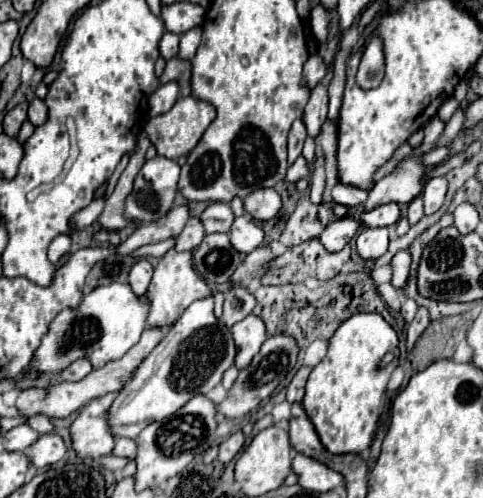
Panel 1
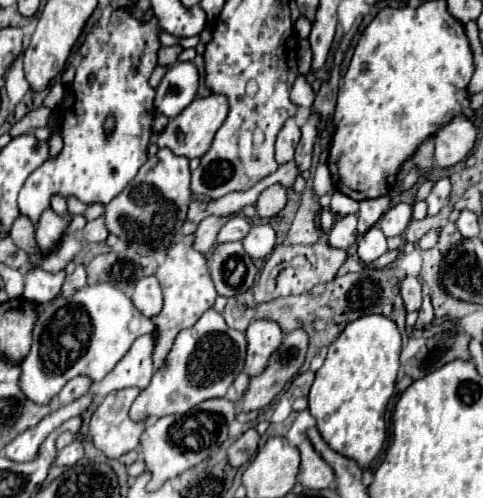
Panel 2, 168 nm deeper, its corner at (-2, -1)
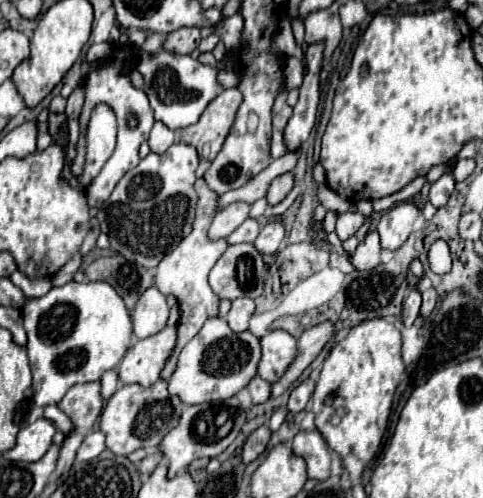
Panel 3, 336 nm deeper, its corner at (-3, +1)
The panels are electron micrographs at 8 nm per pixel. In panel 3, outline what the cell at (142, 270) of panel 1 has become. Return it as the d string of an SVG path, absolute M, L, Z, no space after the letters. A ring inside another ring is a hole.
M149 288L139 298L135 310L133 310L133 332L137 338L153 336L155 332L161 332L169 318L169 306L165 302L165 296L157 288Z

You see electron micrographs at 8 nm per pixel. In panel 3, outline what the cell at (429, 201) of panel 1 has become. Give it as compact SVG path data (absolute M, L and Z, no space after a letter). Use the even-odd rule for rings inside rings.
M447 170L437 182L431 184L429 202L431 202L435 208L441 208L441 206L445 206L445 202L449 200L449 196L451 196L453 190L455 190L455 178L453 178L453 172Z

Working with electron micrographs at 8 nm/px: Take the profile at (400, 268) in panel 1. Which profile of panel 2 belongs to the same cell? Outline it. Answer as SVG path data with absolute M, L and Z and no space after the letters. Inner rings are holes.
M406 276L400 282L400 296L404 300L404 306L408 312L418 310L422 304L422 284L416 276Z

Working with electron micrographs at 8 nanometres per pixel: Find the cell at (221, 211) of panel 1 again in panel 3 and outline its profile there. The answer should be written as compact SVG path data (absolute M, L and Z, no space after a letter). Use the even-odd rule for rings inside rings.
M249 218L249 220L245 220L245 222L227 238L227 242L229 242L229 244L253 242L253 240L257 238L257 234L259 234L259 222L253 220L253 218Z

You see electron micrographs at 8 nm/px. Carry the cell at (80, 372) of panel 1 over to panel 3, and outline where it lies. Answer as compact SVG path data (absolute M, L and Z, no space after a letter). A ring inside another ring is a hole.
M85 382L75 384L65 398L57 404L73 422L73 430L65 436L59 452L59 462L55 468L55 476L63 476L69 472L75 460L75 452L79 450L79 444L83 438L93 430L95 420L99 418L103 410L103 398L101 398L101 382Z

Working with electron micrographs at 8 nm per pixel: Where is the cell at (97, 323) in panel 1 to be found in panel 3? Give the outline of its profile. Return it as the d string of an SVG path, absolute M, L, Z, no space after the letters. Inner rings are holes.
M107 282L53 286L43 298L25 304L23 324L33 370L33 400L37 406L57 404L73 384L95 382L103 372L115 368L127 352L133 330L123 298Z

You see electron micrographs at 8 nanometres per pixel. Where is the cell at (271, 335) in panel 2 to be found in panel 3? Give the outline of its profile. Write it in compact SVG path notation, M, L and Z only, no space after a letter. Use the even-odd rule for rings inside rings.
M271 330L261 338L261 346L263 358L259 362L259 376L267 382L275 382L291 366L291 360L295 360L297 342L285 330Z

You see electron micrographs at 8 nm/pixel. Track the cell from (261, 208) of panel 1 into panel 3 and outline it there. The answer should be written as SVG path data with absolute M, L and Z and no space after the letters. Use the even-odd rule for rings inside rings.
M285 172L285 174L277 176L277 178L271 182L269 190L267 190L267 202L269 202L271 206L279 204L279 202L281 202L281 200L291 192L293 182L295 182L293 172Z

